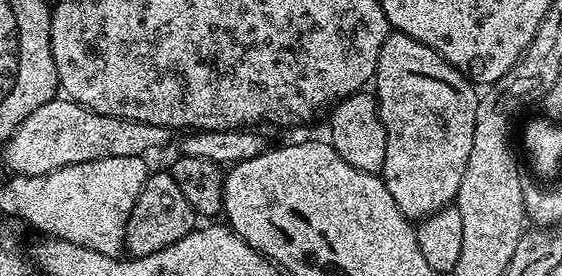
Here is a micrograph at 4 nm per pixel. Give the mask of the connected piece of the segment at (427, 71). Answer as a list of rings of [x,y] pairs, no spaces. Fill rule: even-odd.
[[[396,31],[390,32],[389,37],[383,43],[383,49],[379,51],[379,63],[377,64],[375,78],[376,85],[377,106],[387,135],[387,155],[385,156],[385,166],[381,169],[380,176],[385,182],[387,191],[391,191],[391,199],[395,199],[395,203],[404,217],[410,219],[429,217],[435,211],[439,211],[457,200],[459,183],[463,183],[463,171],[467,167],[467,155],[471,155],[471,139],[475,139],[475,111],[479,100],[478,90],[468,77],[464,77],[454,65],[447,63],[447,59],[443,59],[443,55],[439,55],[431,47],[427,47],[427,43],[419,43],[419,39],[413,39],[411,35]]]

